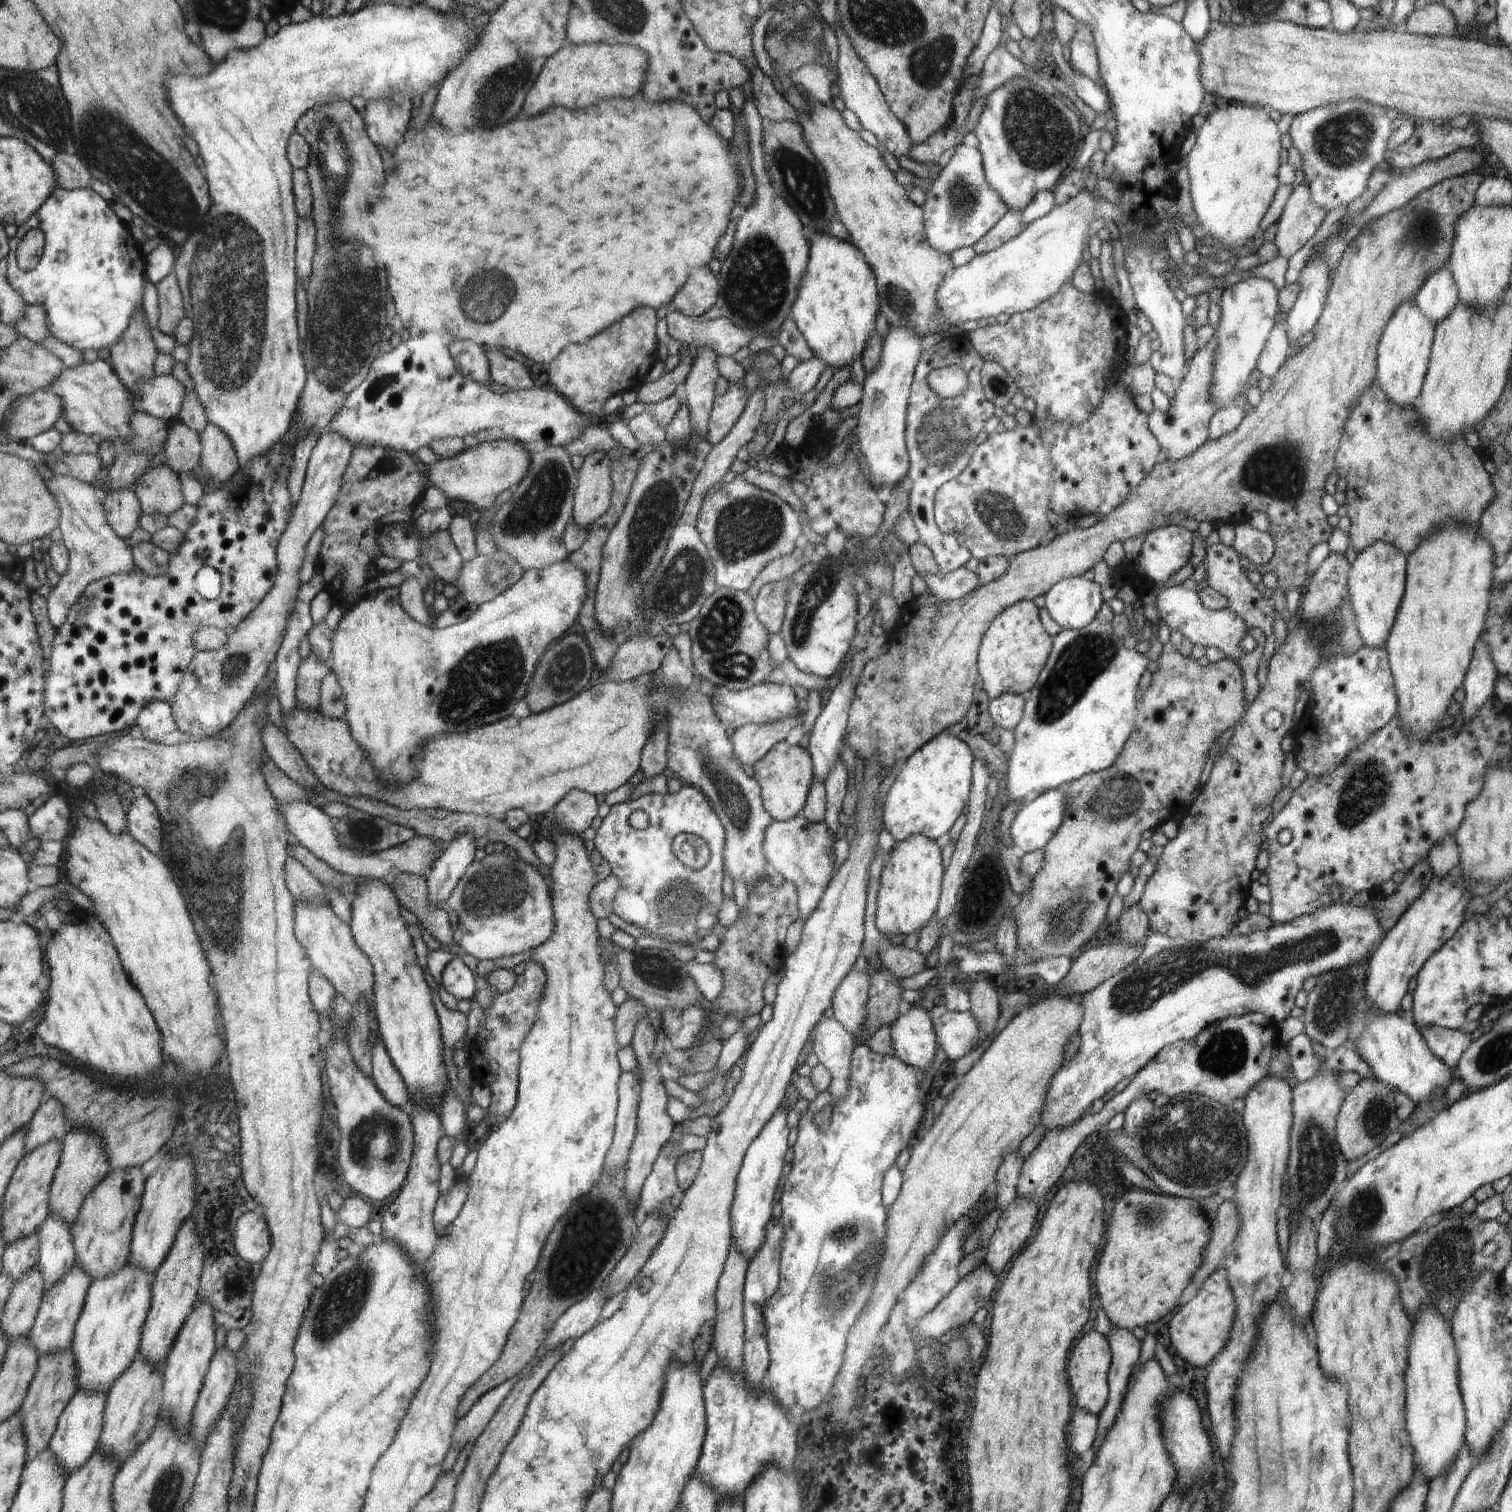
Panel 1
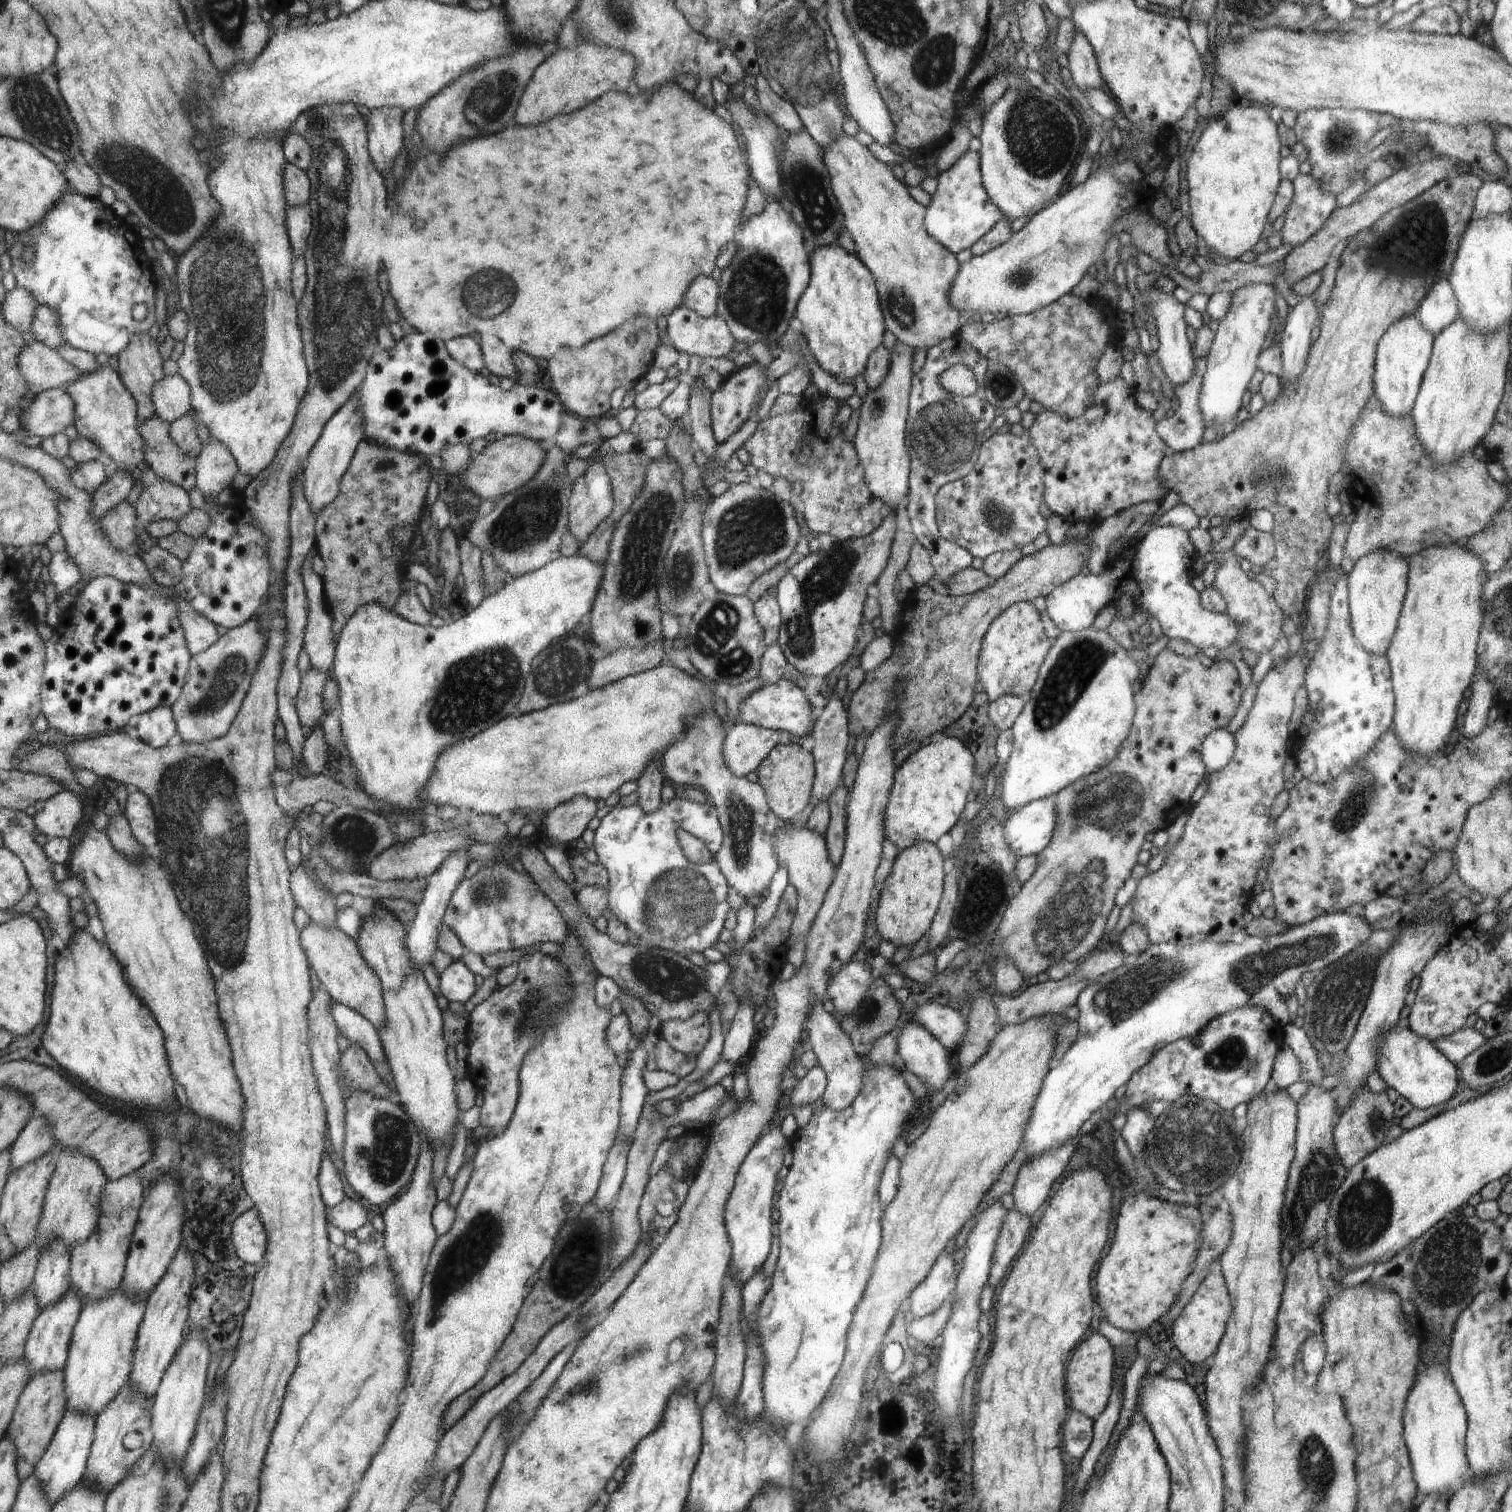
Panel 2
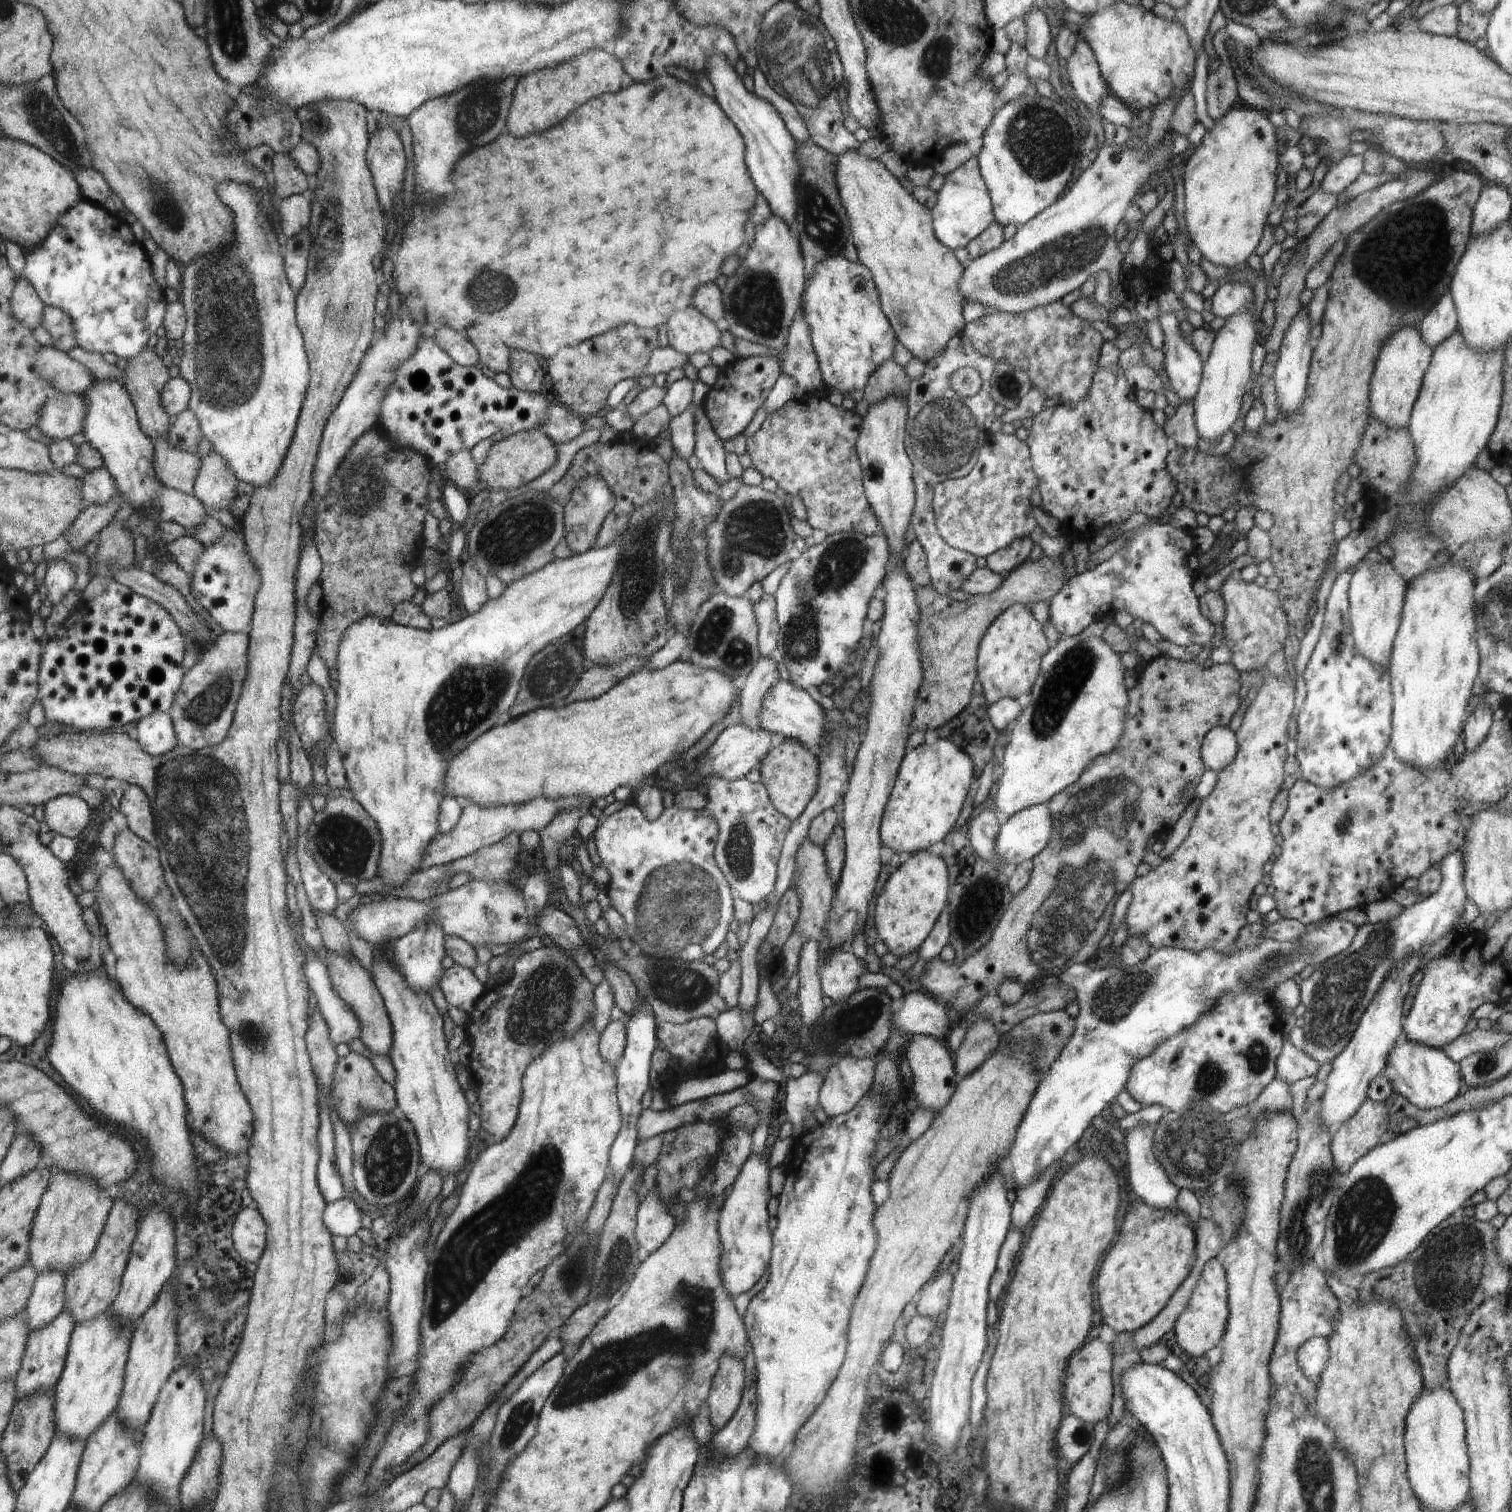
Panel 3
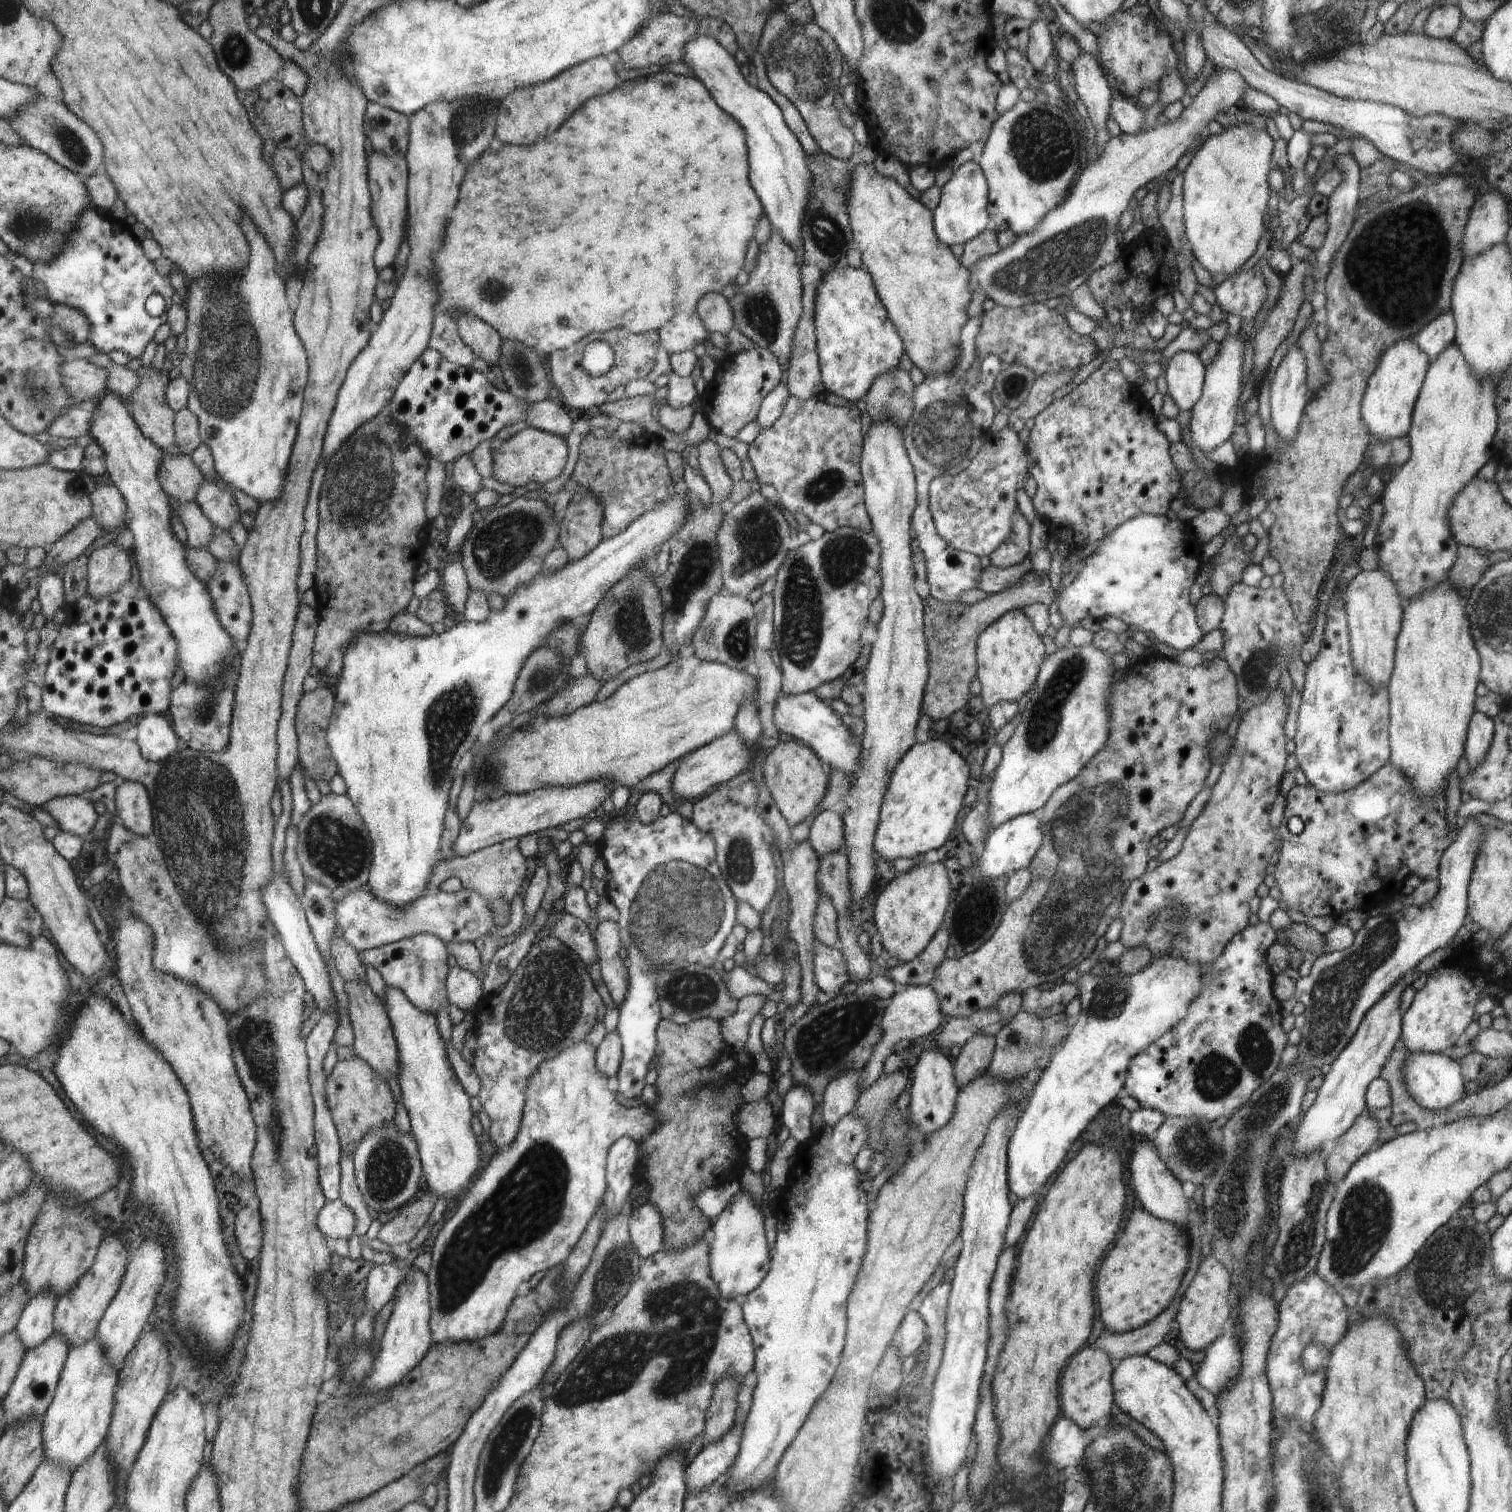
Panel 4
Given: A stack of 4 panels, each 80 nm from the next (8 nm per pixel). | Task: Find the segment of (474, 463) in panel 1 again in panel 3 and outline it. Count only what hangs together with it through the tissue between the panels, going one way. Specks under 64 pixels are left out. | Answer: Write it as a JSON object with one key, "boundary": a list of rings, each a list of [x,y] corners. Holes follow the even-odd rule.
{"boundary":[[[542,430],[520,431],[495,441],[487,453],[486,460],[478,467],[479,478],[486,490],[514,490],[542,476],[555,462],[558,444]]]}

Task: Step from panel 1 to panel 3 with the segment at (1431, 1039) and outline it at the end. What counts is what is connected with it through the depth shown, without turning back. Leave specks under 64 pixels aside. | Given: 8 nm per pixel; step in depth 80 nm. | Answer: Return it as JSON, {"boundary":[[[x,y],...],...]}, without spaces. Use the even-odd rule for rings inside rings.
{"boundary":[[[1477,1027],[1471,1032],[1458,1036],[1457,1039],[1445,1044],[1441,1049],[1454,1062],[1460,1063],[1463,1059],[1475,1053],[1478,1053],[1478,1055],[1492,1054],[1495,1048],[1502,1046],[1506,1042],[1506,1038],[1507,1034],[1504,1032],[1485,1031]]]}

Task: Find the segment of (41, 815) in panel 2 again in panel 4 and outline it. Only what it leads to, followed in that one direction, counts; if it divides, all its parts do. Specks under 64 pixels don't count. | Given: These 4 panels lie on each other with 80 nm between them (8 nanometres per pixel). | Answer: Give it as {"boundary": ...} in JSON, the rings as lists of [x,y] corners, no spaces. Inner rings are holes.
{"boundary":[[[70,795],[51,800],[46,809],[61,831],[89,839],[98,824],[100,814],[94,802],[83,795]]]}

